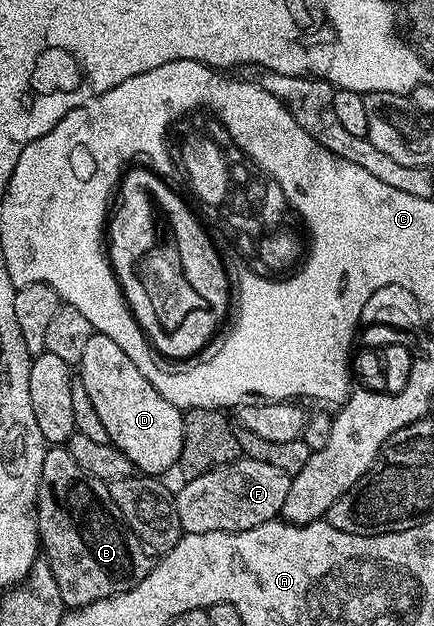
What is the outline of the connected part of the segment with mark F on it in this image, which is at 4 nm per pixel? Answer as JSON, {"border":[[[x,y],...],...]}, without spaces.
{"border":[[[242,456],[203,476],[188,479],[184,484],[186,486],[175,494],[179,524],[184,533],[238,534],[240,530],[250,530],[264,522],[272,522],[280,515],[283,500],[287,500],[287,488],[291,488],[291,476],[271,464],[262,464],[260,460]]]}

